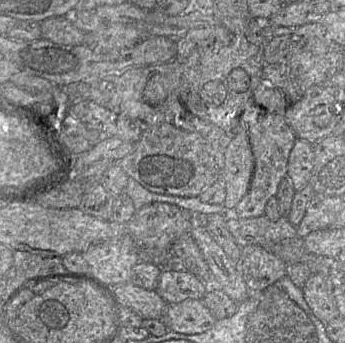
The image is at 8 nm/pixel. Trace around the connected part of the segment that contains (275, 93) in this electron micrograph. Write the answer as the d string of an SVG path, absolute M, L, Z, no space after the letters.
M261 82L253 93L252 101L247 104L239 118L239 131L245 131L248 136L254 156L254 172L248 192L233 211L227 213L238 218L264 215L268 200L276 196L280 182L287 176L289 155L297 139L284 117L289 105L281 89Z

